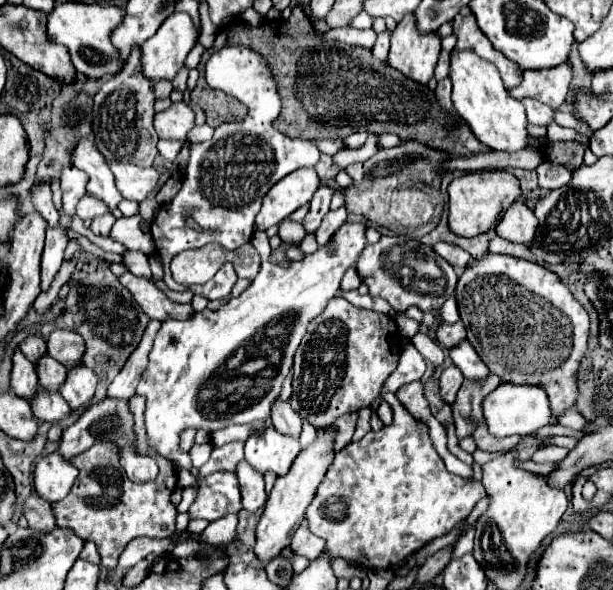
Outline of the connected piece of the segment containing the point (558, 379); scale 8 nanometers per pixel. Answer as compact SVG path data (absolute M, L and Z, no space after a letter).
M487 255L481 261L473 261L461 275L457 303L461 321L467 321L467 341L475 347L491 373L501 377L503 383L543 387L555 417L575 405L575 381L589 339L589 315L553 271L517 257Z

